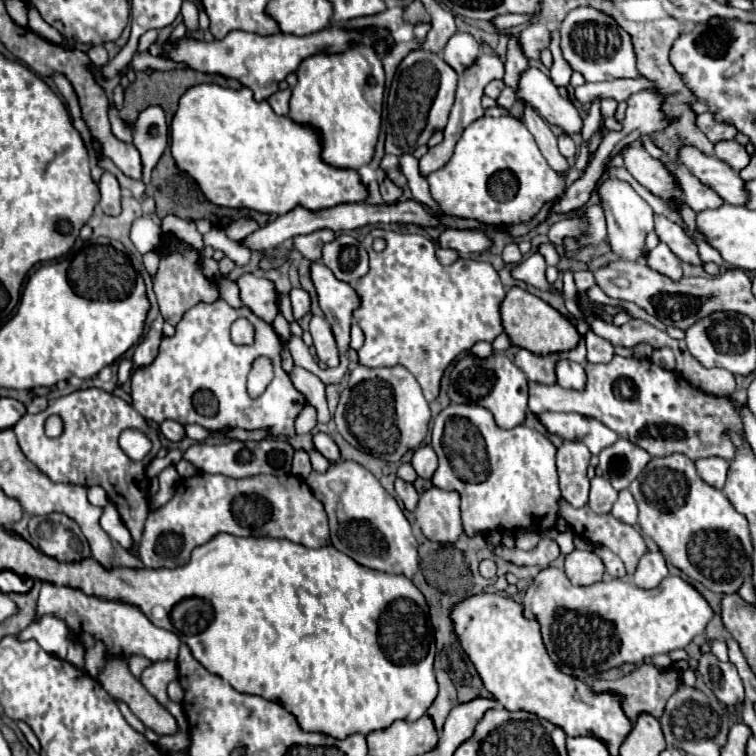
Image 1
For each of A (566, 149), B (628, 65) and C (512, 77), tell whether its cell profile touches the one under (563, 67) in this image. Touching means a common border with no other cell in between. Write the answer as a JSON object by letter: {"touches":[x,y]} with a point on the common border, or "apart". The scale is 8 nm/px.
{"A":"apart","B":{"touches":[562,53]},"C":"apart"}

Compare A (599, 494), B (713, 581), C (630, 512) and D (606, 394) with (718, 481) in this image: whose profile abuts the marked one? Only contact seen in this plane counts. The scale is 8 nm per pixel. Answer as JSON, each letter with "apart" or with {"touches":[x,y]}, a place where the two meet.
{"A":"apart","B":{"touches":[704,480]},"C":"apart","D":{"touches":[712,456]}}

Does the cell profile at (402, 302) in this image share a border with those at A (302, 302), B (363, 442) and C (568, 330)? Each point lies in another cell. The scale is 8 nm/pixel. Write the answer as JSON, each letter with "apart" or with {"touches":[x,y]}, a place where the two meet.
{"A":"apart","B":{"touches":[407,369]},"C":{"touches":[499,311]}}

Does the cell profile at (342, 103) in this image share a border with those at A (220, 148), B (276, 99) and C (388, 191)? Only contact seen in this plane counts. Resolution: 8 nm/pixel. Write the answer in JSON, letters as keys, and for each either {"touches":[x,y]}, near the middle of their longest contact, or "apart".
{"A":{"touches":[320,145]},"B":{"touches":[289,102]},"C":"apart"}

